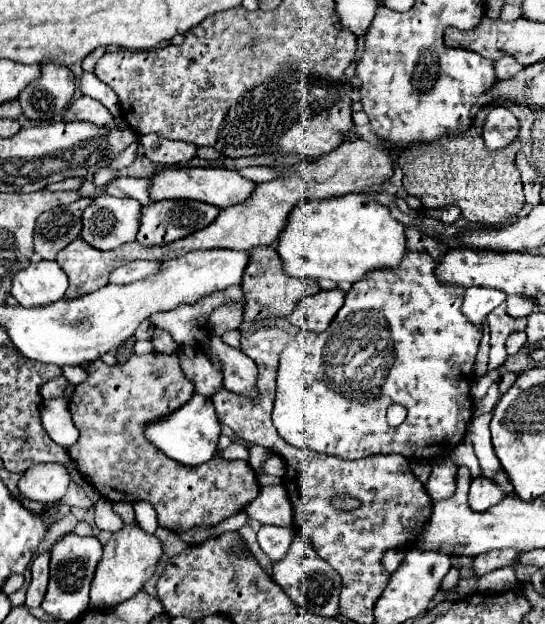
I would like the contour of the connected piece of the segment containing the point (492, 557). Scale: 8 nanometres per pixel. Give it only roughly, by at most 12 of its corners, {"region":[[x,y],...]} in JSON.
{"region":[[488,551],[472,559],[472,575],[514,563],[518,551]]}

